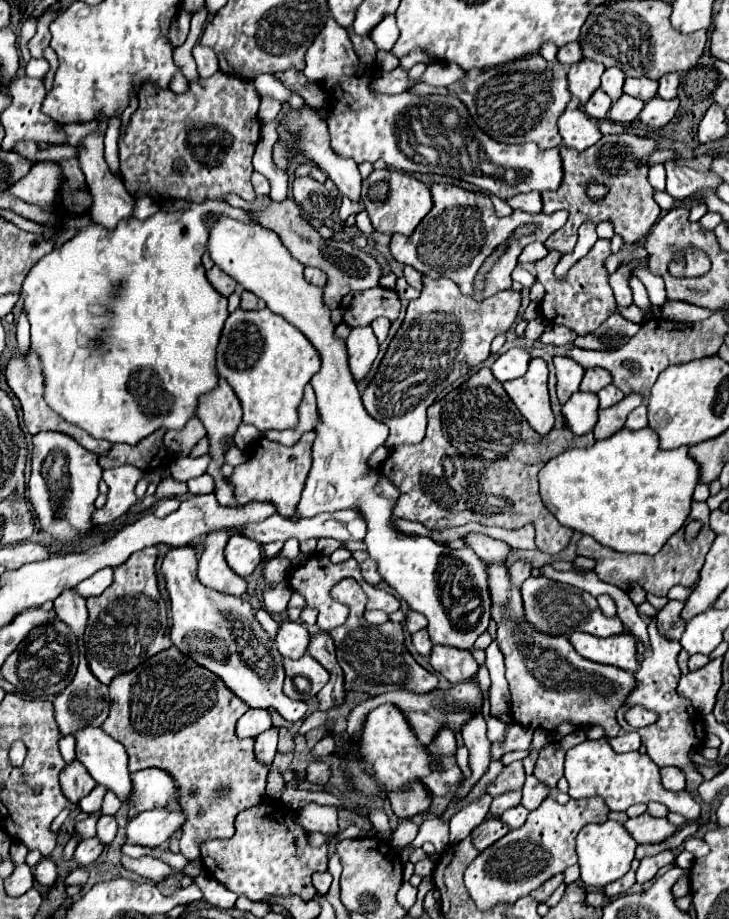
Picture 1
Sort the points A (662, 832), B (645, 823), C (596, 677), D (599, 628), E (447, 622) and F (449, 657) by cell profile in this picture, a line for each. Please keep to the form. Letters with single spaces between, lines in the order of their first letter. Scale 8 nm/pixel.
A B
C
D
E
F

